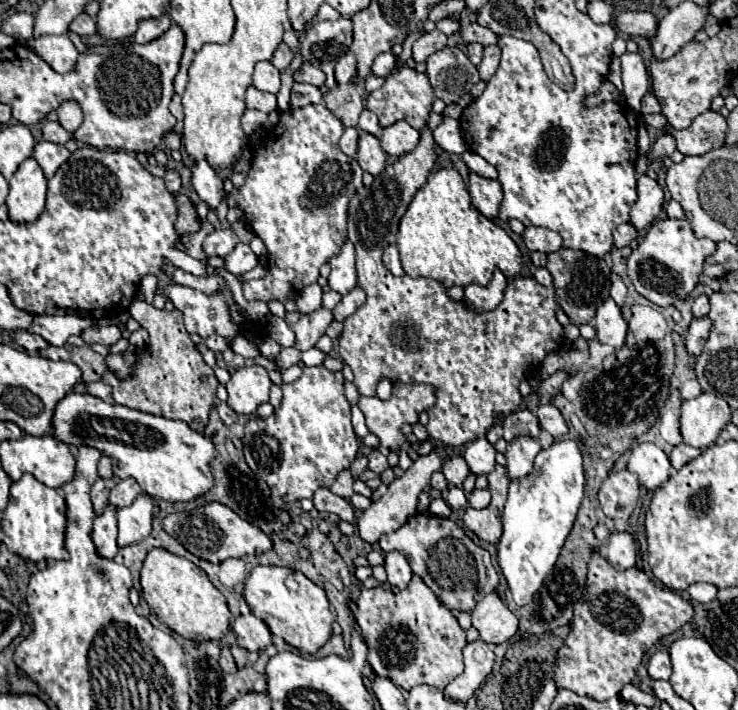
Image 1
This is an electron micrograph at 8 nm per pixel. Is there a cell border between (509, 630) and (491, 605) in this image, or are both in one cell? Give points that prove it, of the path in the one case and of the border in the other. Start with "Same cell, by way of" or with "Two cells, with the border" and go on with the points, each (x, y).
Same cell, by way of (509, 626)

